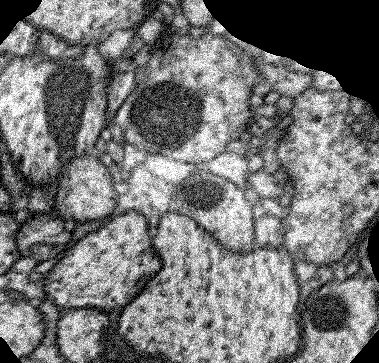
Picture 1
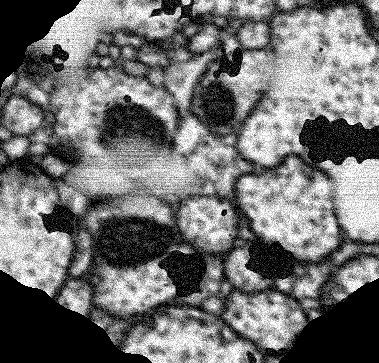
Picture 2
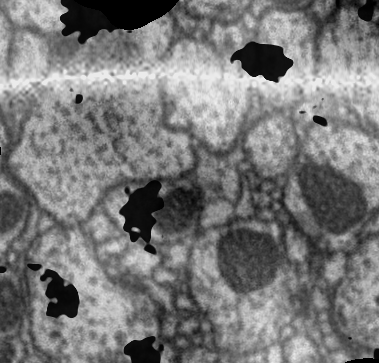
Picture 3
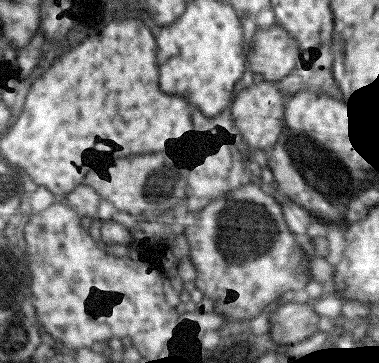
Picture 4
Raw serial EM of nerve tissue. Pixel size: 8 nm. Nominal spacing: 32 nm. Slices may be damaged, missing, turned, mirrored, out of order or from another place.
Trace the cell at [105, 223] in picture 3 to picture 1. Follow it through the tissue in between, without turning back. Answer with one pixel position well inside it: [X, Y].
[268, 229]

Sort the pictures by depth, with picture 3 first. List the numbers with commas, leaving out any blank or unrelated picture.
3, 1, 2, 4

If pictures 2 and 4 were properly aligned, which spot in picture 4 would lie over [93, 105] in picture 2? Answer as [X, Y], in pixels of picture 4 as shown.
[238, 280]

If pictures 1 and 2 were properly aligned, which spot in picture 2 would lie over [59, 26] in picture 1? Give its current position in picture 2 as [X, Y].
[59, 260]

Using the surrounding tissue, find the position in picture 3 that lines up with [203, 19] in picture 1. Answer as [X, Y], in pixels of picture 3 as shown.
[289, 348]

